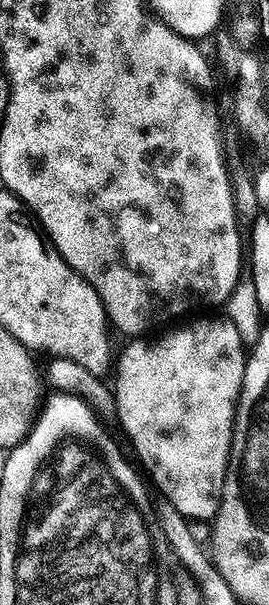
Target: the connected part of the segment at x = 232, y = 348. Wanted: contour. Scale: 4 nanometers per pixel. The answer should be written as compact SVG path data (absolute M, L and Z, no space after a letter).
M203 316L203 317L200 317L200 318L203 318L203 319L201 319L201 320L200 320L200 322L191 322L191 321L188 321L188 322L187 322L187 323L186 323L186 324L183 324L183 325L187 325L187 324L188 324L188 326L183 326L183 327L181 327L181 328L180 328L180 330L171 330L171 329L168 329L168 330L167 330L167 331L166 331L166 332L163 332L163 333L167 333L167 332L168 332L168 334L163 334L163 333L160 333L160 334L159 334L159 335L158 335L158 336L155 336L155 337L159 337L159 336L160 336L160 338L155 338L155 339L153 339L153 340L152 340L152 342L146 342L146 341L147 341L147 340L148 340L148 339L147 339L147 338L146 338L146 337L143 337L143 336L140 336L140 337L138 337L138 338L136 338L136 339L134 339L134 340L131 340L131 341L128 341L128 342L127 342L127 343L126 343L126 344L127 344L127 345L128 345L128 346L127 346L127 347L125 347L125 348L124 348L124 350L123 350L123 351L121 351L121 352L120 352L120 354L119 354L119 351L118 351L118 354L117 354L117 357L116 357L116 358L115 358L115 359L114 359L114 362L113 362L113 375L114 375L114 374L115 374L115 384L114 384L114 383L113 383L113 393L114 393L114 403L113 403L113 410L115 410L115 414L116 414L116 416L117 416L117 417L119 417L119 422L120 422L120 424L121 424L121 425L123 425L123 430L124 430L124 432L125 432L125 433L127 433L127 438L128 438L128 440L129 440L129 441L131 441L131 446L132 446L132 448L133 448L133 449L135 449L135 454L136 454L136 456L137 456L137 457L139 457L139 462L140 462L140 463L139 463L139 462L138 462L138 465L139 465L139 466L140 466L140 467L142 467L142 469L143 469L143 470L144 470L144 471L145 471L145 474L146 474L146 477L147 477L147 478L148 478L148 479L150 479L150 481L151 481L151 482L152 482L152 483L153 483L153 486L154 486L154 482L153 482L153 481L155 481L155 486L156 486L156 488L157 488L157 489L159 489L159 490L160 490L160 492L161 492L161 493L163 493L163 494L164 494L164 495L162 495L162 497L163 497L163 498L164 498L164 499L165 499L165 500L166 500L166 502L168 502L168 503L169 503L169 504L171 504L171 505L172 505L172 506L173 506L173 508L175 508L175 509L176 509L176 510L177 510L177 512L179 512L179 513L181 513L181 514L183 514L183 516L184 516L184 518L186 518L186 519L188 519L188 520L194 520L194 518L207 518L207 520L211 520L211 519L214 519L214 516L215 516L215 514L216 514L216 512L217 512L217 511L219 511L219 498L220 498L220 497L221 497L221 495L222 495L222 494L223 494L223 485L224 485L224 484L225 484L225 476L226 476L226 475L227 475L227 465L228 465L228 464L229 464L229 460L230 460L230 459L231 459L231 434L232 434L232 433L233 433L233 432L234 432L234 430L235 430L235 409L236 409L236 408L237 408L237 407L238 407L238 406L239 406L239 393L240 393L240 392L241 392L241 388L242 388L242 387L243 387L243 381L244 381L244 380L245 380L245 368L246 368L246 367L247 367L247 356L248 356L248 353L249 353L249 350L248 350L248 347L246 347L246 346L244 346L244 345L243 345L243 342L242 342L242 340L241 340L241 337L240 337L240 333L238 333L238 332L237 332L237 329L236 329L236 325L234 325L234 324L232 324L232 323L231 323L231 322L230 322L230 320L229 320L229 319L228 319L228 318L227 318L227 317L226 317L226 316L220 316L220 318L211 318L211 317L215 317L215 316Z

